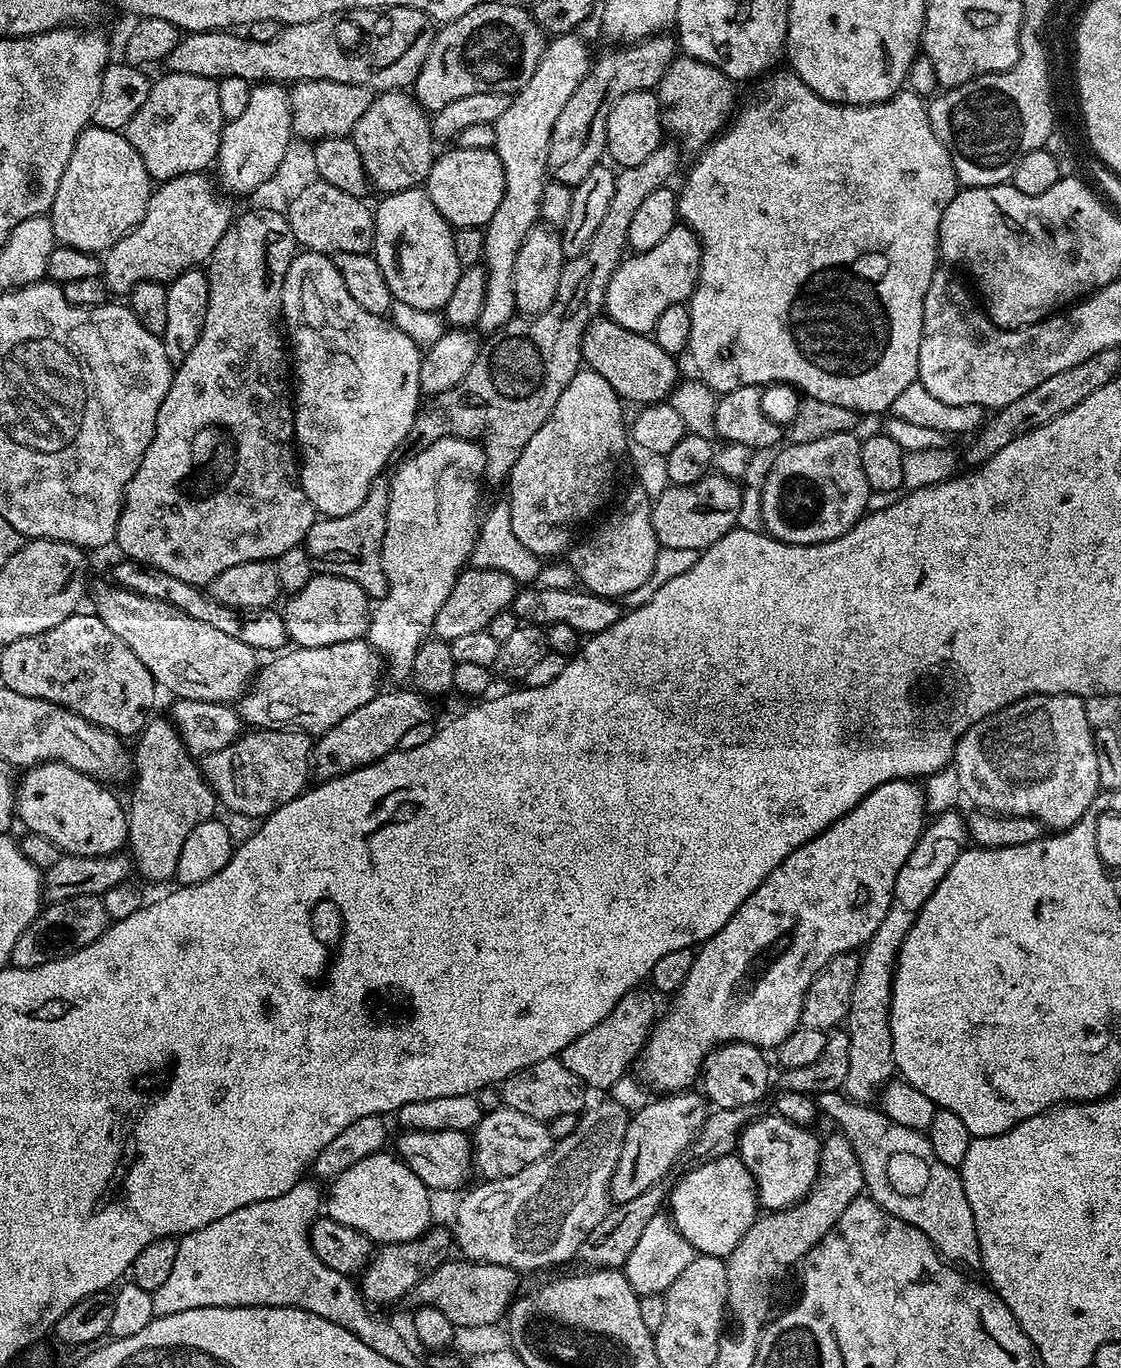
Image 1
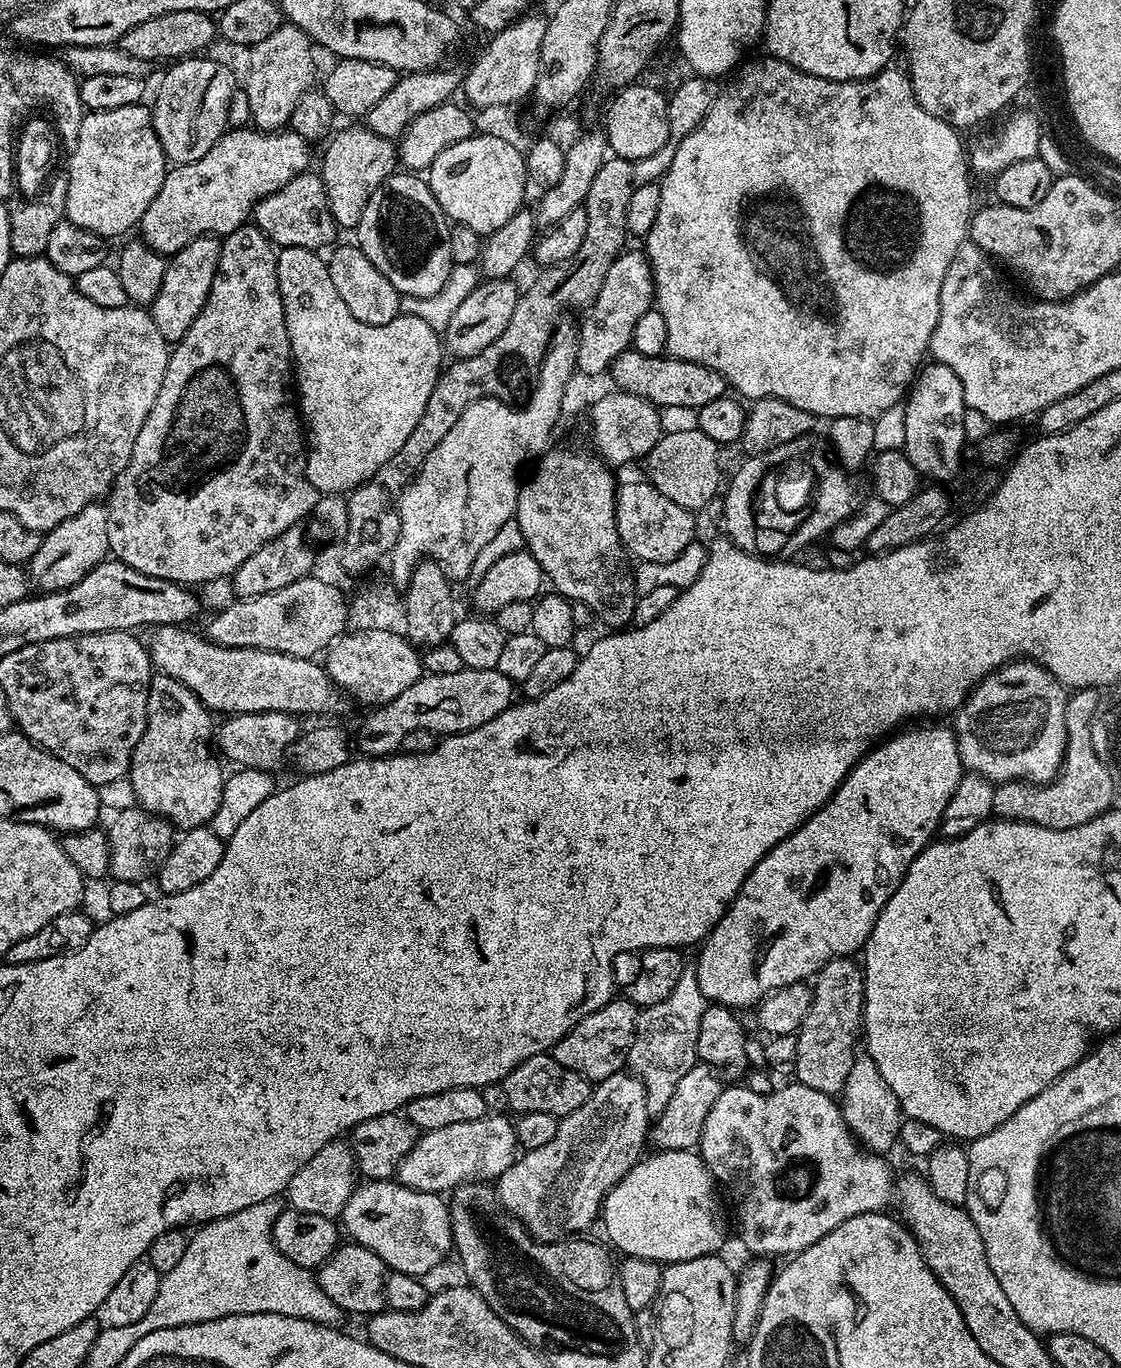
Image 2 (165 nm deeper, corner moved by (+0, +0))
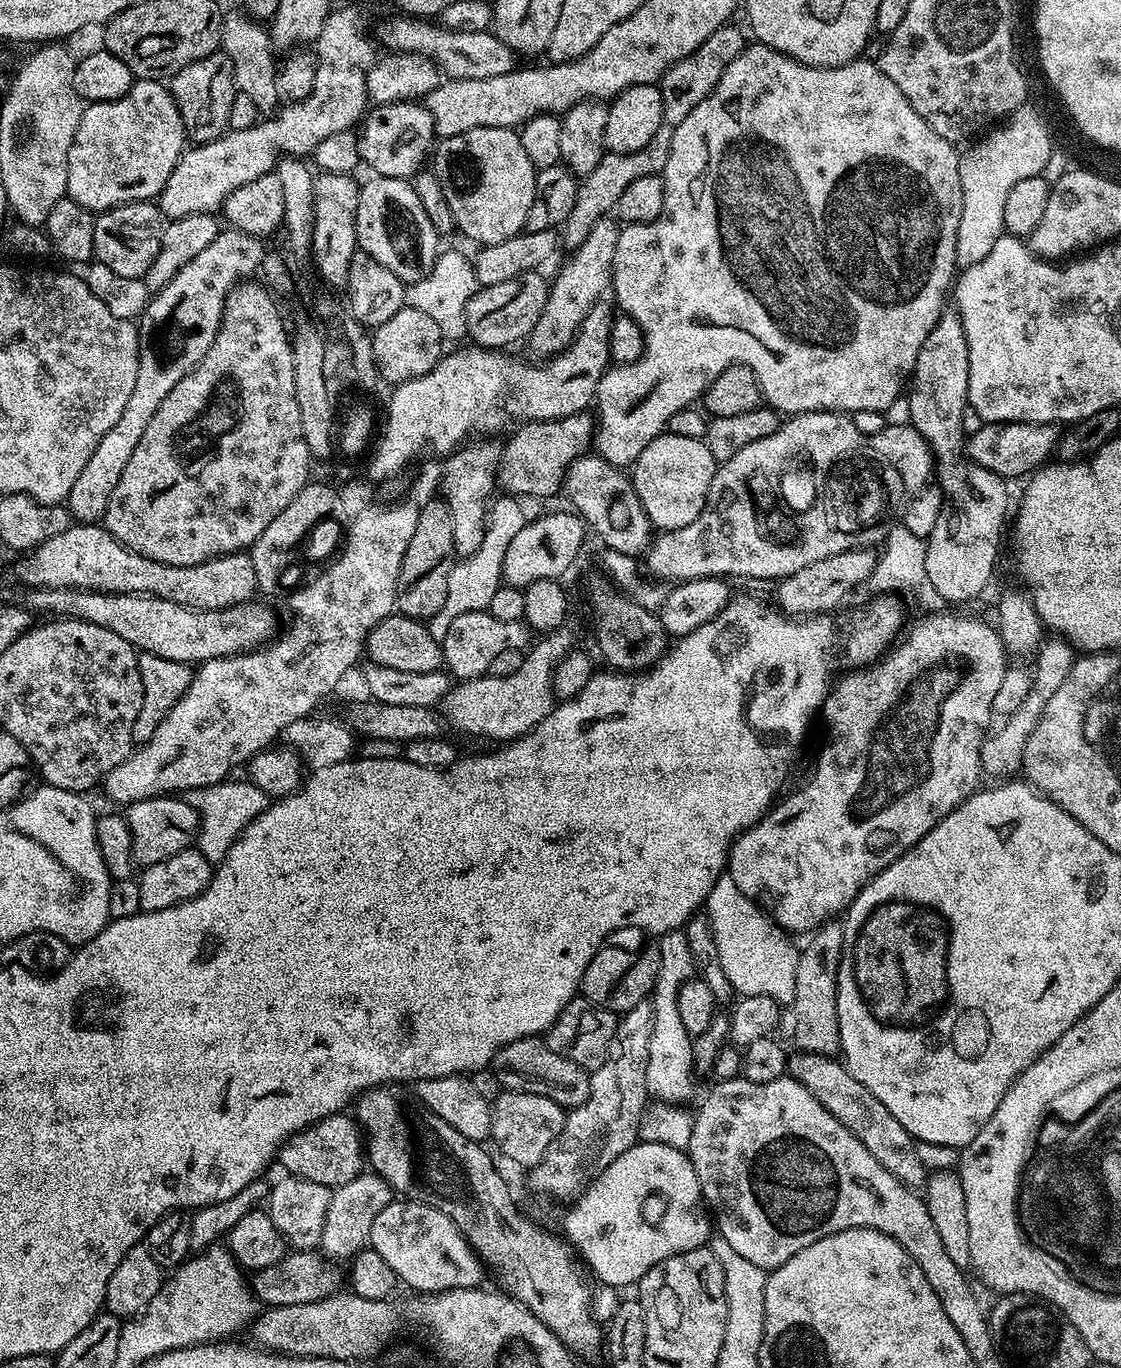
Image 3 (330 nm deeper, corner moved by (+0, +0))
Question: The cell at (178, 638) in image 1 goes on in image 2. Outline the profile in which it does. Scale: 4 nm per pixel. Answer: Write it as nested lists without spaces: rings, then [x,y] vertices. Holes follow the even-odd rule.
[[[174,624],[159,625],[152,644],[150,640],[152,662],[157,673],[178,678],[213,713],[290,712],[305,718],[343,710],[345,697],[328,677],[323,663],[315,664],[315,659],[278,654],[274,650],[227,648],[188,630]]]

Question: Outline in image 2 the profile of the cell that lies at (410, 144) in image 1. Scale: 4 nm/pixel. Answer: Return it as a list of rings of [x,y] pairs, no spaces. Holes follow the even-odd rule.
[[[360,126],[333,131],[324,146],[324,161],[318,167],[318,175],[324,180],[330,210],[341,229],[355,229],[362,218],[362,210],[366,210],[366,202],[370,202],[370,194],[397,171],[397,145],[374,134],[367,126]]]

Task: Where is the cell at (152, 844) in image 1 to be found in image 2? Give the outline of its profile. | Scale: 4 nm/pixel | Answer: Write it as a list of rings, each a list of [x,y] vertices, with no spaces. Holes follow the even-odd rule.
[[[153,675],[148,691],[148,724],[142,730],[138,746],[134,746],[126,777],[126,784],[132,787],[132,792],[136,795],[135,803],[147,812],[162,817],[176,830],[203,828],[212,821],[218,810],[218,802],[222,802],[226,779],[225,773],[220,773],[221,761],[210,743],[213,732],[213,713],[188,687],[178,682],[178,678]]]

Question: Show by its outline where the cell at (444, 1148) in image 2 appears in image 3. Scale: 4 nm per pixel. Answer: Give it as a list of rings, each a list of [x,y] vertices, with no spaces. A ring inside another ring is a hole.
[[[368,1170],[335,1189],[330,1198],[330,1210],[326,1210],[326,1226],[322,1230],[319,1251],[333,1262],[351,1261],[370,1241],[370,1226],[374,1218],[394,1199],[392,1187],[381,1176]]]

